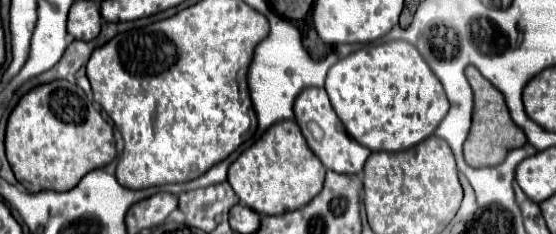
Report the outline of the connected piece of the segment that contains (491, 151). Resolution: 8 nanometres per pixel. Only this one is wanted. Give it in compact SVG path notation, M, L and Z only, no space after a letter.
M467 67L465 71L473 93L475 93L475 109L473 109L473 127L465 141L465 161L471 167L493 167L505 161L507 153L523 147L527 143L527 137L521 127L517 127L509 115L509 109L505 105L505 97L499 89L495 89L475 67Z

